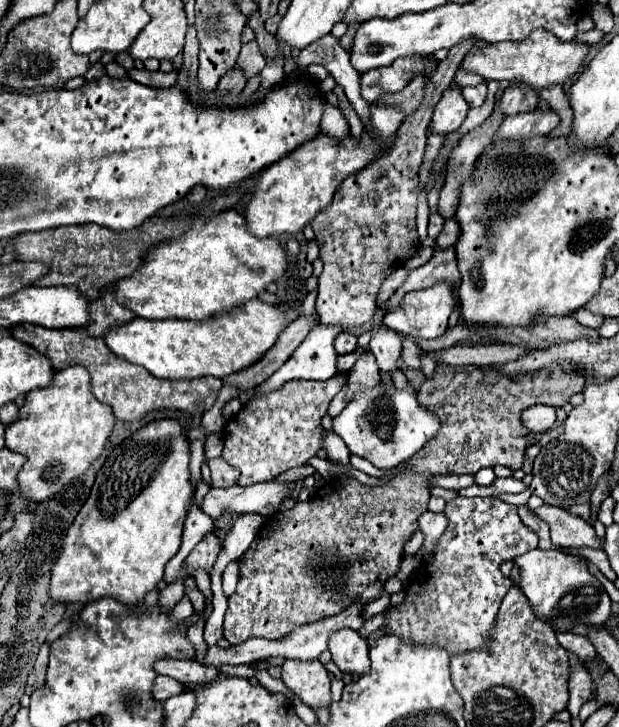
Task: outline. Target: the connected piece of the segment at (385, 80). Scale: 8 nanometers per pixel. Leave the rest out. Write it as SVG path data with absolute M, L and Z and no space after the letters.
M398 58L392 66L364 72L360 80L362 96L374 104L384 92L400 92L408 84L408 74L424 74L424 66L428 66L428 62L434 62L434 58Z

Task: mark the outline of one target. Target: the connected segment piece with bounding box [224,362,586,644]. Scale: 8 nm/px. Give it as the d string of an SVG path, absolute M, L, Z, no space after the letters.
M562 362L562 364L552 364L552 366L546 366L546 368L540 368L536 370L534 374L518 374L518 376L506 376L498 366L450 366L450 364L438 364L434 368L434 374L430 378L426 378L418 390L418 400L422 406L430 408L432 412L438 414L440 418L440 430L436 434L436 438L432 442L428 442L428 446L424 446L424 450L420 450L420 454L414 454L410 458L410 462L404 462L404 466L396 466L396 470L384 470L384 484L380 486L366 486L362 482L358 482L356 478L352 476L346 476L346 478L336 478L332 480L330 484L326 484L324 488L330 488L328 492L322 492L314 498L310 498L308 502L298 502L294 508L278 514L274 520L266 520L264 526L260 528L258 536L254 538L252 546L248 548L248 552L242 556L242 560L238 560L238 566L240 566L240 580L238 580L238 586L236 586L236 592L228 598L228 610L226 610L226 618L224 618L224 638L230 642L230 644L242 644L246 642L248 638L270 638L270 640L280 640L282 636L286 636L288 632L292 632L296 626L302 626L302 624L310 624L310 622L316 622L316 620L322 620L322 618L328 618L328 616L334 616L338 612L342 612L344 608L348 608L352 602L372 602L376 600L382 592L384 592L384 582L394 576L400 568L400 560L402 560L402 550L404 550L404 544L412 538L412 534L418 530L416 528L416 520L420 514L424 514L428 510L428 500L430 500L430 480L434 476L446 476L446 474L474 474L478 472L480 468L486 468L486 466L496 466L496 464L502 464L502 466L508 466L512 470L518 470L522 468L524 464L524 450L526 450L526 442L528 442L528 430L524 428L524 424L520 422L520 414L534 406L534 404L548 404L548 406L564 406L568 404L570 396L572 394L578 394L582 392L586 384L586 378L584 378L584 370L570 364L570 362Z

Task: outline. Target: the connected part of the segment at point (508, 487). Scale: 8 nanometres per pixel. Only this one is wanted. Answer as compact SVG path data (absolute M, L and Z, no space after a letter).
M496 478L494 484L490 486L470 486L470 488L462 488L458 490L460 496L496 496L502 492L510 492L510 494L518 494L524 492L528 486L522 480L516 478Z

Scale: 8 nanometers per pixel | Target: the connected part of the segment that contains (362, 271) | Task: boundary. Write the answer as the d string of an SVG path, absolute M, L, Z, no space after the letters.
M462 42L448 52L446 60L438 62L436 70L428 76L424 102L420 104L418 110L414 110L402 122L402 126L398 128L396 142L384 154L380 154L376 162L348 176L336 190L332 204L324 208L312 222L312 230L320 246L320 258L324 262L324 270L318 278L318 300L316 300L316 312L322 324L340 324L344 328L366 324L376 312L376 290L380 290L380 282L384 282L384 278L392 274L392 270L404 266L416 254L420 246L416 220L414 220L416 218L416 182L418 182L416 176L418 176L424 148L426 148L426 126L430 124L432 110L436 102L440 100L440 94L452 84L452 76L460 68L470 48L472 48L472 42Z

